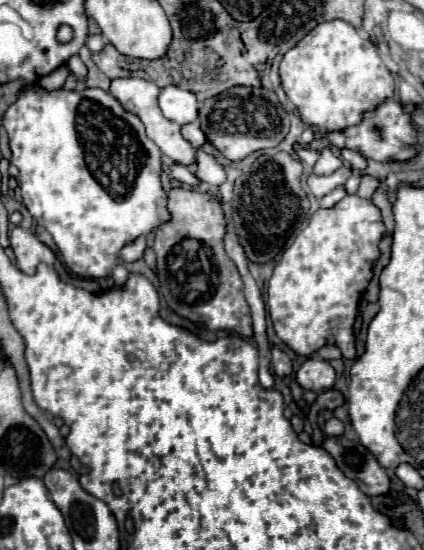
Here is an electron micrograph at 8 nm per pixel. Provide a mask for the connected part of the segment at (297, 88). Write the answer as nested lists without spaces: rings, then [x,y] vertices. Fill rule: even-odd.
[[[330,20],[318,24],[294,48],[290,48],[280,62],[280,80],[286,96],[298,108],[304,126],[326,130],[326,132],[344,130],[360,124],[366,112],[376,110],[380,104],[384,104],[384,100],[392,98],[394,92],[394,78],[384,66],[376,44],[370,42],[364,34],[360,34],[350,24],[344,24],[344,20]]]

